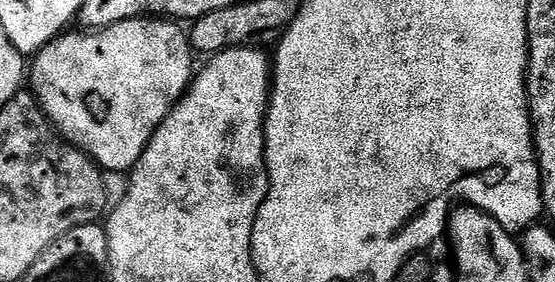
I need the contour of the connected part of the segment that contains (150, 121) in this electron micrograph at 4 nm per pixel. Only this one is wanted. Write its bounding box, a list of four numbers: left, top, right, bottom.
[29,16,193,172]

